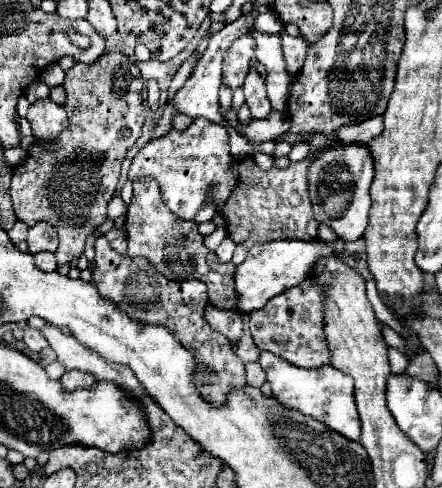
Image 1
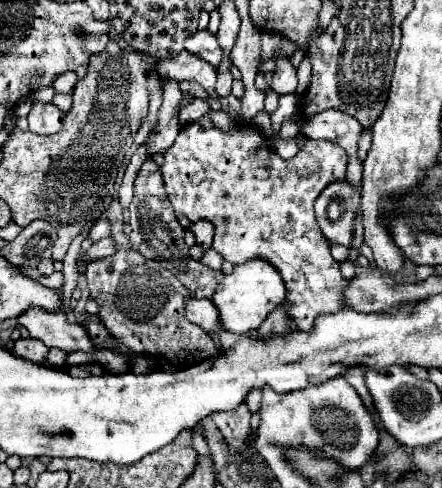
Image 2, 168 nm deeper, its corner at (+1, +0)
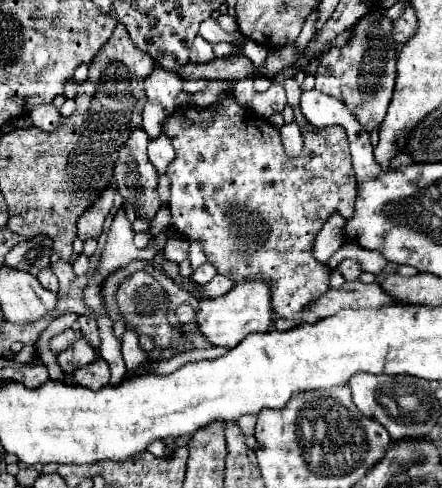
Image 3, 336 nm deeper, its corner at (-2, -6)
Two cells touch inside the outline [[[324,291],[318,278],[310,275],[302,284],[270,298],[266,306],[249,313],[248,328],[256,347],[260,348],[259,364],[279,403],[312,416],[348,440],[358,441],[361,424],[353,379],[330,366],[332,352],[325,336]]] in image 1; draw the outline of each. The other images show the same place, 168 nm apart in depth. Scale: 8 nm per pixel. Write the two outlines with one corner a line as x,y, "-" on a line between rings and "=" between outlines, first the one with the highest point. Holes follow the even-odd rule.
315,275
302,284
270,298
266,306
248,314
248,328
260,351
272,352
300,368
322,368
331,365
332,352
325,336
325,288
=
260,351
259,364
266,372
272,395
280,404
312,416
312,419
319,420
348,440
360,440
361,424
355,403
354,382
350,376
330,365
315,369
295,367
280,356
266,351

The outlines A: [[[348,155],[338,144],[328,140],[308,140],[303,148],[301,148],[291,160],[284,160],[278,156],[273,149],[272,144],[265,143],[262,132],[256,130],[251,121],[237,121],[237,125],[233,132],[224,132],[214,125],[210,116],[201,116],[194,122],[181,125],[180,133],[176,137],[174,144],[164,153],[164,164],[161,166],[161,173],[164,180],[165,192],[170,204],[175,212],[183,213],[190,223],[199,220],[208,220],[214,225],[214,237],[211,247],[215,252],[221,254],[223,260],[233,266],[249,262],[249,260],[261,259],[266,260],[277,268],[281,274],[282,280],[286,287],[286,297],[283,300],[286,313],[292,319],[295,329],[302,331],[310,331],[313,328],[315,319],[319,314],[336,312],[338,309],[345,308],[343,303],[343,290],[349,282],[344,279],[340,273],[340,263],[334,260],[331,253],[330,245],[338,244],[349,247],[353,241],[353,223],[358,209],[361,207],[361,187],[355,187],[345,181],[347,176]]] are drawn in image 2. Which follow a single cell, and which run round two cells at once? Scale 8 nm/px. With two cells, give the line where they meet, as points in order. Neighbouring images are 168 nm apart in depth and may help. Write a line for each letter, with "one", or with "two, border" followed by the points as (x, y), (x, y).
A: two, border (344, 181), (338, 180), (330, 183), (313, 203), (315, 222), (329, 245)

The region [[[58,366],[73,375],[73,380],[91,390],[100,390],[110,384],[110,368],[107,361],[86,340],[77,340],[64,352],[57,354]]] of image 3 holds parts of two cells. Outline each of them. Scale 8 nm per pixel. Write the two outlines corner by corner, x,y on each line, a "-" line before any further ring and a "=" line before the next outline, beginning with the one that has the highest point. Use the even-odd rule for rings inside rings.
77,340
71,347
66,347
64,352
57,354
58,366
63,372
71,374
77,367
85,366
97,359
98,353
86,340
=
98,355
93,362
77,367
72,375
75,382
80,383
81,386
89,387
91,390
100,390
102,386
110,384
110,368
101,355

